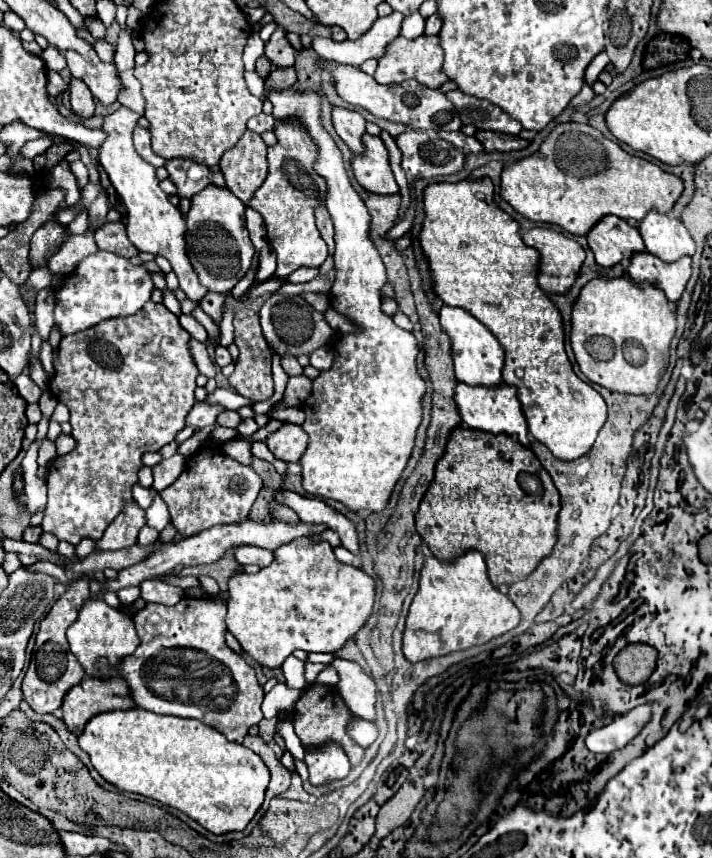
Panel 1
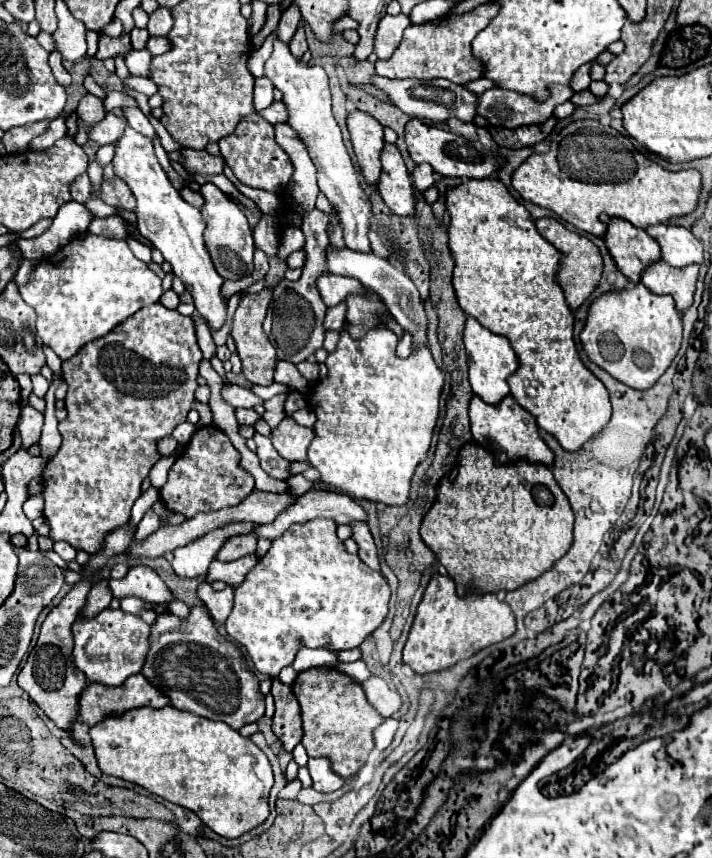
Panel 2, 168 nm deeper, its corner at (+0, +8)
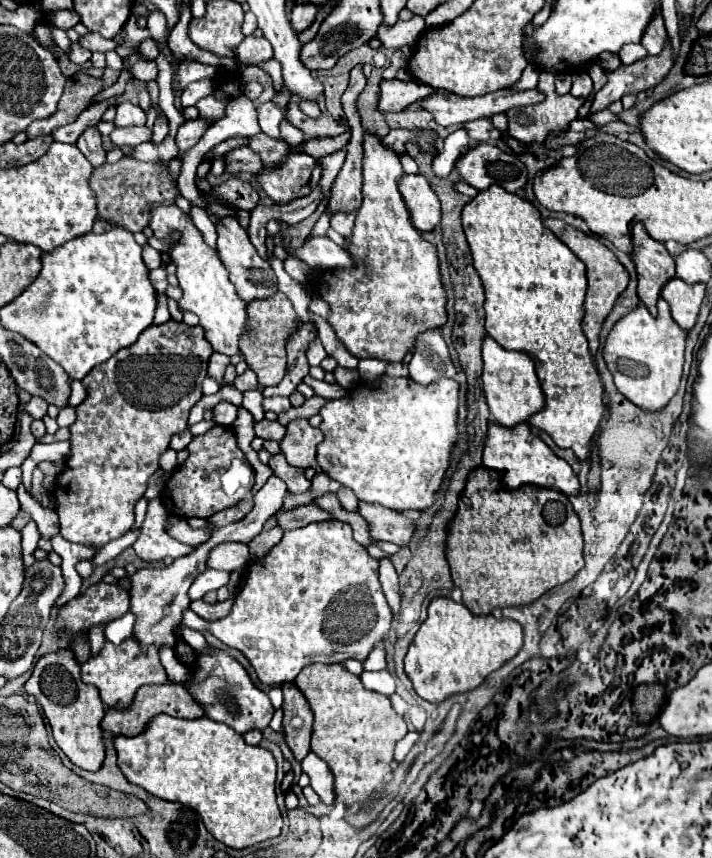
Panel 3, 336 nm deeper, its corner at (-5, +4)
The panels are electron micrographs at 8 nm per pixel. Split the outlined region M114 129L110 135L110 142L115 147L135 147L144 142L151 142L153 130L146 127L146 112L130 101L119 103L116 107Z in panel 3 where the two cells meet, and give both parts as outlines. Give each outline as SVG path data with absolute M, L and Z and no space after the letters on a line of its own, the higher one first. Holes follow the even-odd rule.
M130 101L119 103L115 116L113 122L117 127L146 126L146 112Z
M129 126L129 127L115 127L110 135L110 142L115 147L130 146L135 147L144 142L151 142L153 130L148 129L146 126Z

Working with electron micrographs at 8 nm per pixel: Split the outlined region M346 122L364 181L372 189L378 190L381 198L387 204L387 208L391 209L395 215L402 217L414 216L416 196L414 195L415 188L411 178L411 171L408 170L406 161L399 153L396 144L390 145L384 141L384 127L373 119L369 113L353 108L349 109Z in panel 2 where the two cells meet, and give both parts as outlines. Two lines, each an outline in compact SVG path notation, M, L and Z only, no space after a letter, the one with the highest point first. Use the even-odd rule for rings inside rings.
M353 108L349 109L346 122L364 181L377 190L382 168L380 157L386 144L384 127L369 113Z
M385 144L380 158L382 168L377 185L378 193L395 215L414 216L416 196L411 171L396 144Z

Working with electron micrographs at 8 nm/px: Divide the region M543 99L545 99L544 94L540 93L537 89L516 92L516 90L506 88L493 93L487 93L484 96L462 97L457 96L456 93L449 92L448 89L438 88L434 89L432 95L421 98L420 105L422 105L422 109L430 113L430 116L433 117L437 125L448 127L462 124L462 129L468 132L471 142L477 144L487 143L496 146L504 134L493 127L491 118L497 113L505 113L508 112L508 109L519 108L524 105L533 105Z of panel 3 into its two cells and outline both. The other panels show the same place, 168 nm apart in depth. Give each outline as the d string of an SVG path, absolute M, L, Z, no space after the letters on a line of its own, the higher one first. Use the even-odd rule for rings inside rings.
M438 88L434 89L432 95L423 97L420 100L422 109L425 109L430 116L433 117L437 125L441 127L458 126L468 121L475 121L475 119L492 118L497 113L508 112L508 109L519 108L524 105L533 105L545 99L544 94L537 89L516 92L506 88L498 90L493 93L487 93L484 96L477 97L462 97L457 96L456 93L451 93L448 89Z
M491 118L475 119L462 124L462 129L468 132L471 142L497 145L504 134L491 123Z

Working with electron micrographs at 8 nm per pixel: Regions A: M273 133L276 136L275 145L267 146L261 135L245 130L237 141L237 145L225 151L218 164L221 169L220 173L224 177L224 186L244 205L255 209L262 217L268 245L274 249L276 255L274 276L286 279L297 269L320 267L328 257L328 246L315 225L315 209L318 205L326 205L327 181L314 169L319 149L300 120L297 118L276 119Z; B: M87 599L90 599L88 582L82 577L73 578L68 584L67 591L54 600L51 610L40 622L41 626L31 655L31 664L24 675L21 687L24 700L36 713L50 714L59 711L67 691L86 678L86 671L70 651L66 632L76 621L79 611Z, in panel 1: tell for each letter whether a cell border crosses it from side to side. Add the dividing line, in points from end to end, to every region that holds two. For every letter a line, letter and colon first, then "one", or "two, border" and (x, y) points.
A: two, border (268, 146), (265, 155), (267, 163), (266, 176), (248, 200), (248, 205)
B: one

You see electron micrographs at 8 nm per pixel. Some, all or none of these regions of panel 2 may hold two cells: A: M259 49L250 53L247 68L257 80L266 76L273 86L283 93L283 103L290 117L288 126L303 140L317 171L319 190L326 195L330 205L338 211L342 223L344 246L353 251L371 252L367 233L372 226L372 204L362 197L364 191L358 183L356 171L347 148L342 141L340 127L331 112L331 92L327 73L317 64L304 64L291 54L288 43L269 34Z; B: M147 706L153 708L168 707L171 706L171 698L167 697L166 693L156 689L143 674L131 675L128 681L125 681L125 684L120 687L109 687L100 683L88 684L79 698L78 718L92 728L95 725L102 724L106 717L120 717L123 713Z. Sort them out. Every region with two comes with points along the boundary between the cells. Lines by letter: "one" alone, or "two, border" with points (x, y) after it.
A: two, border (276, 36), (271, 41), (271, 52), (264, 63), (264, 73), (266, 75)
B: one

